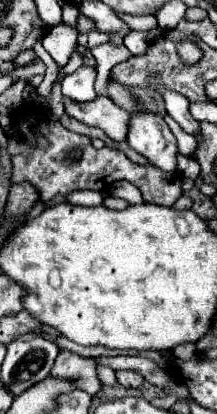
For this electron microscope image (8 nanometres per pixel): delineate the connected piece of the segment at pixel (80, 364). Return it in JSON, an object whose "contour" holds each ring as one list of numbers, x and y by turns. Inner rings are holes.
{"contour":[[62,350,50,372,52,376,62,376,66,380,78,380,78,388,90,392,92,396,100,390,100,378,96,374,96,360,92,356,78,356,70,350]]}

